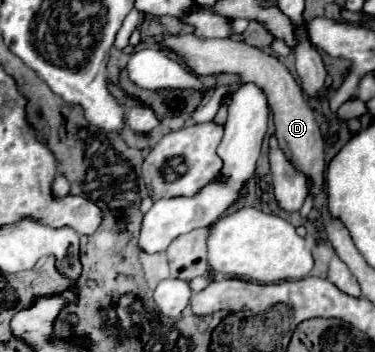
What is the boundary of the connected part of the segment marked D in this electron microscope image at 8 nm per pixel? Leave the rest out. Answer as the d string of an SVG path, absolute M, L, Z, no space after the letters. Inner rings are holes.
M185 34L181 38L177 36L165 36L165 46L175 50L177 54L183 56L183 62L191 66L199 76L209 76L209 74L235 74L241 78L241 82L253 82L259 86L269 102L269 108L273 112L275 128L277 128L277 140L283 148L283 152L293 160L297 170L301 170L305 176L313 180L313 198L315 206L323 206L325 210L325 194L321 192L321 182L323 182L323 170L325 170L325 160L323 160L323 136L319 132L319 118L315 110L307 104L301 86L297 80L291 76L291 72L281 64L275 56L249 46L241 40L231 40L231 38L213 38L213 40L201 40L193 34Z

